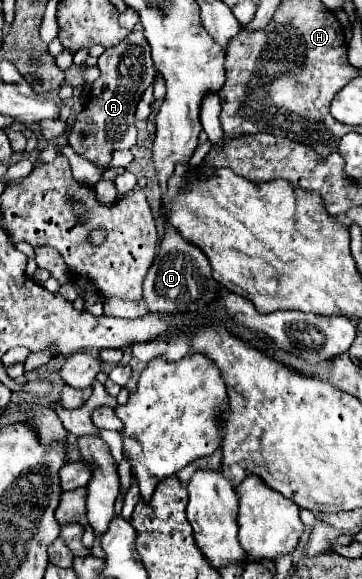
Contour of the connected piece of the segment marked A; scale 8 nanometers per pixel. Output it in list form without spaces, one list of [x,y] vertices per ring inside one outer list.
[[[130,32],[120,44],[108,48],[98,58],[100,78],[94,82],[84,110],[74,118],[68,130],[68,144],[94,166],[106,168],[112,162],[114,150],[130,150],[138,142],[134,112],[142,92],[152,86],[156,70],[150,56],[150,46],[142,32]]]

